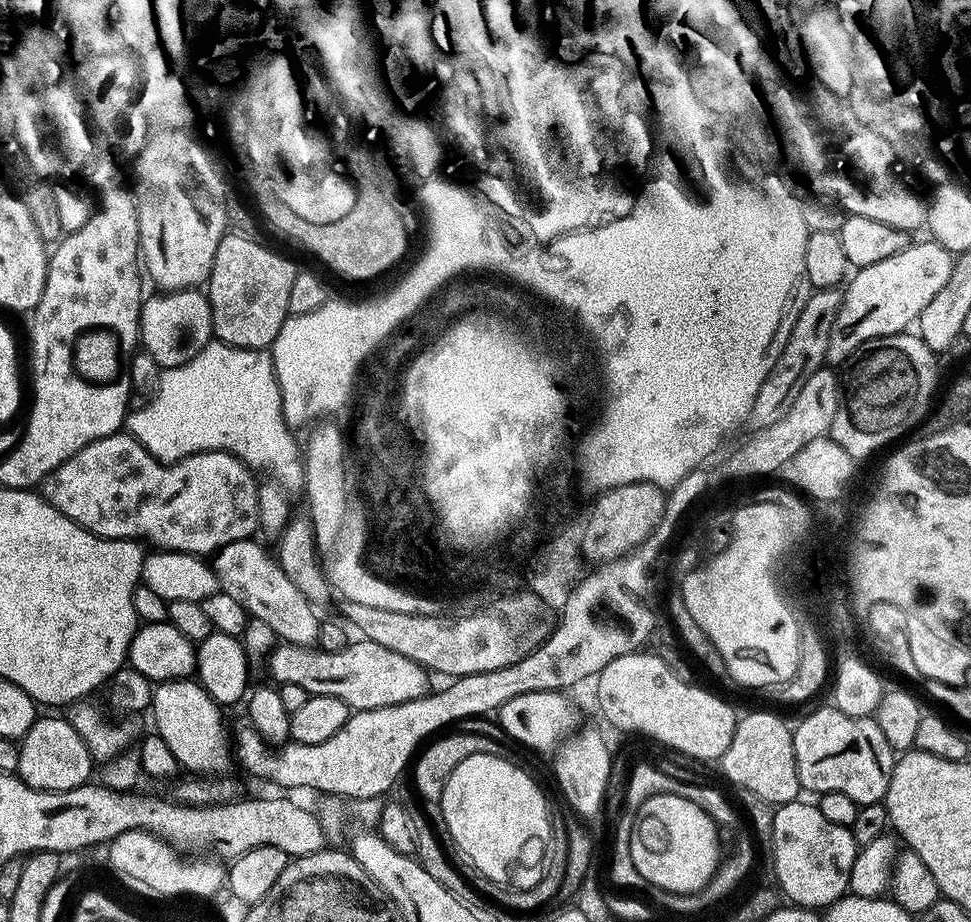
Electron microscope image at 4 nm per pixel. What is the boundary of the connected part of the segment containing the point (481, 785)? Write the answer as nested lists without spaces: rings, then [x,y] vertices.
[[[474,754],[458,762],[438,807],[453,842],[472,859],[483,879],[509,888],[530,888],[544,876],[552,820],[539,786],[502,756]]]

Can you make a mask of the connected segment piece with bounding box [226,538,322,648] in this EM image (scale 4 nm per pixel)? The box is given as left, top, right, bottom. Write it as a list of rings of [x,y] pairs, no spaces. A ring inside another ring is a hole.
[[[256,538],[239,540],[226,550],[226,556],[232,559],[232,580],[240,603],[248,609],[251,619],[266,622],[283,643],[297,644],[299,648],[315,645],[322,620],[312,609],[313,601],[295,585],[279,559],[273,553],[271,556],[258,541]]]

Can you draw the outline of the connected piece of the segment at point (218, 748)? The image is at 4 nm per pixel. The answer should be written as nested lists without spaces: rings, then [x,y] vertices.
[[[195,679],[165,680],[152,689],[150,715],[156,723],[155,735],[170,746],[177,765],[181,769],[189,768],[189,773],[224,774],[234,764],[230,732],[224,729],[224,716],[220,712],[223,712],[221,705],[212,700]]]

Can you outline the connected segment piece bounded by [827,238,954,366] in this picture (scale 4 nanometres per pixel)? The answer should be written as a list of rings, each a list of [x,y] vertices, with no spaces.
[[[924,238],[921,244],[909,243],[898,254],[890,254],[890,258],[882,262],[874,262],[874,266],[855,269],[843,289],[840,309],[830,330],[827,363],[843,365],[858,346],[874,338],[898,336],[911,329],[922,310],[946,285],[953,261],[953,253],[935,244],[931,238]]]

